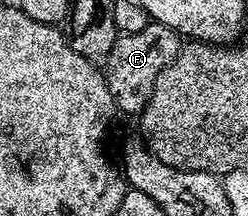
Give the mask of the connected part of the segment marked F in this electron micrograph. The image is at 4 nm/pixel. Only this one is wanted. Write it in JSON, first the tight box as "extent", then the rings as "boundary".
{"extent":[103,21,183,116],"boundary":[[[150,21],[147,29],[139,29],[139,33],[130,35],[118,34],[109,58],[103,64],[105,83],[113,98],[118,112],[136,116],[144,111],[151,93],[155,89],[155,81],[171,61],[179,54],[183,46],[182,36],[172,31],[167,25]]]}

